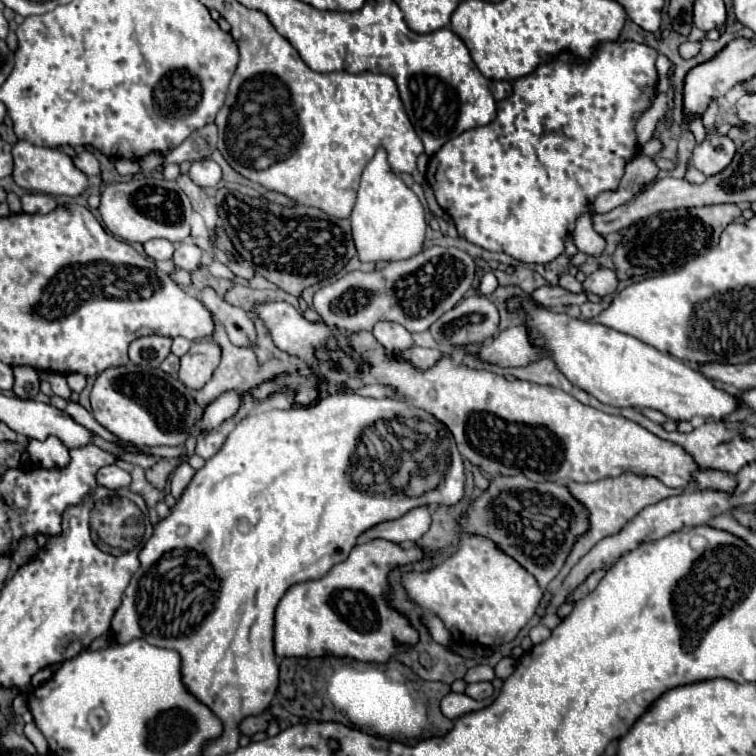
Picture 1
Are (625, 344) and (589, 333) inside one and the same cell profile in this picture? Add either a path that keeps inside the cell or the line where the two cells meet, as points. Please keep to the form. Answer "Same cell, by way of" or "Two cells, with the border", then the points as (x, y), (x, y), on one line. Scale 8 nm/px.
Same cell, by way of (607, 340)

